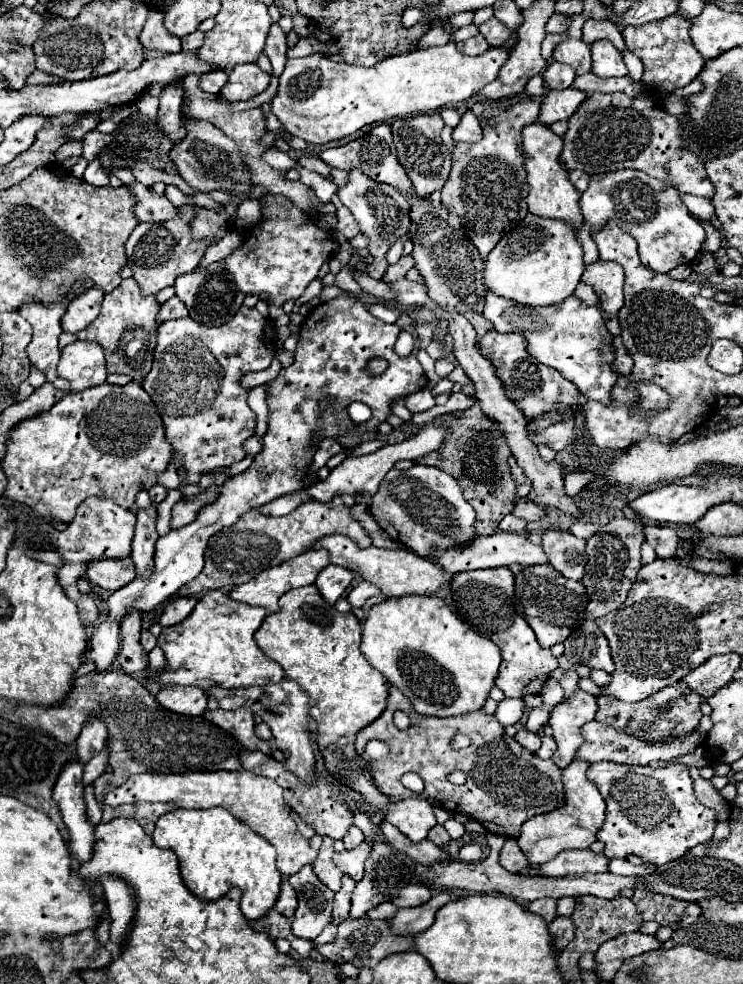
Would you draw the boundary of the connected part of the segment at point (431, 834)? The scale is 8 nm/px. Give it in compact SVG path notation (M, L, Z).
M434 825L434 827L428 831L428 839L430 839L432 843L436 843L438 847L444 847L444 845L450 841L450 835L446 833L444 825Z

